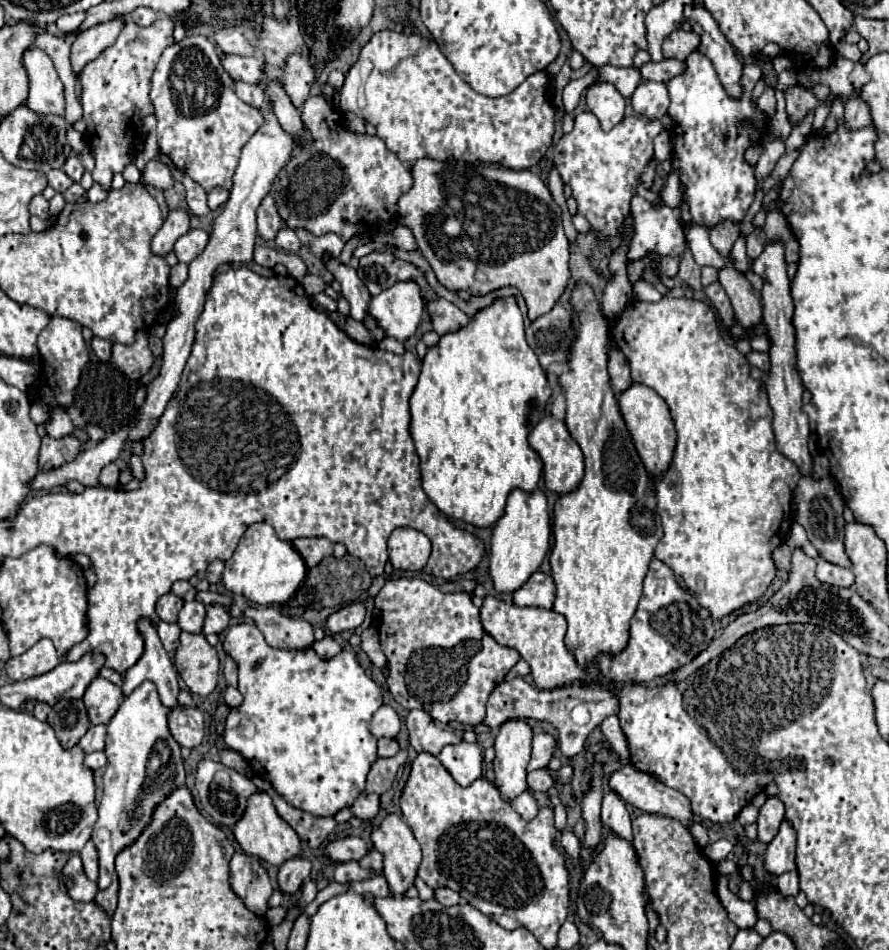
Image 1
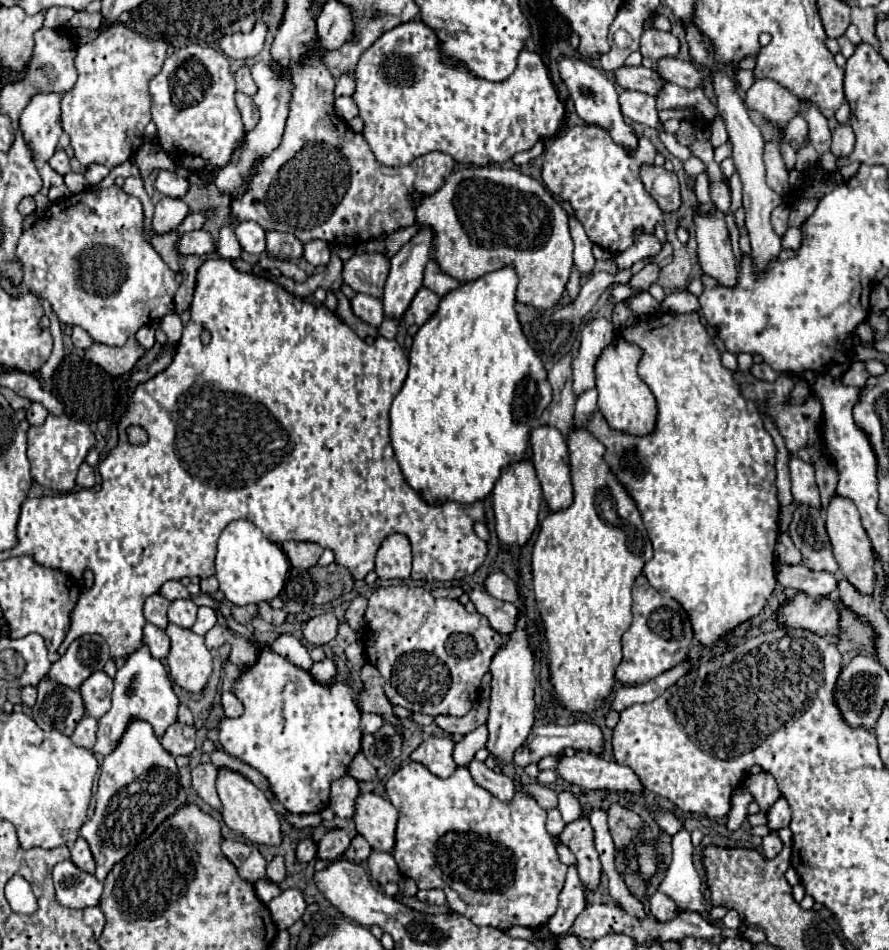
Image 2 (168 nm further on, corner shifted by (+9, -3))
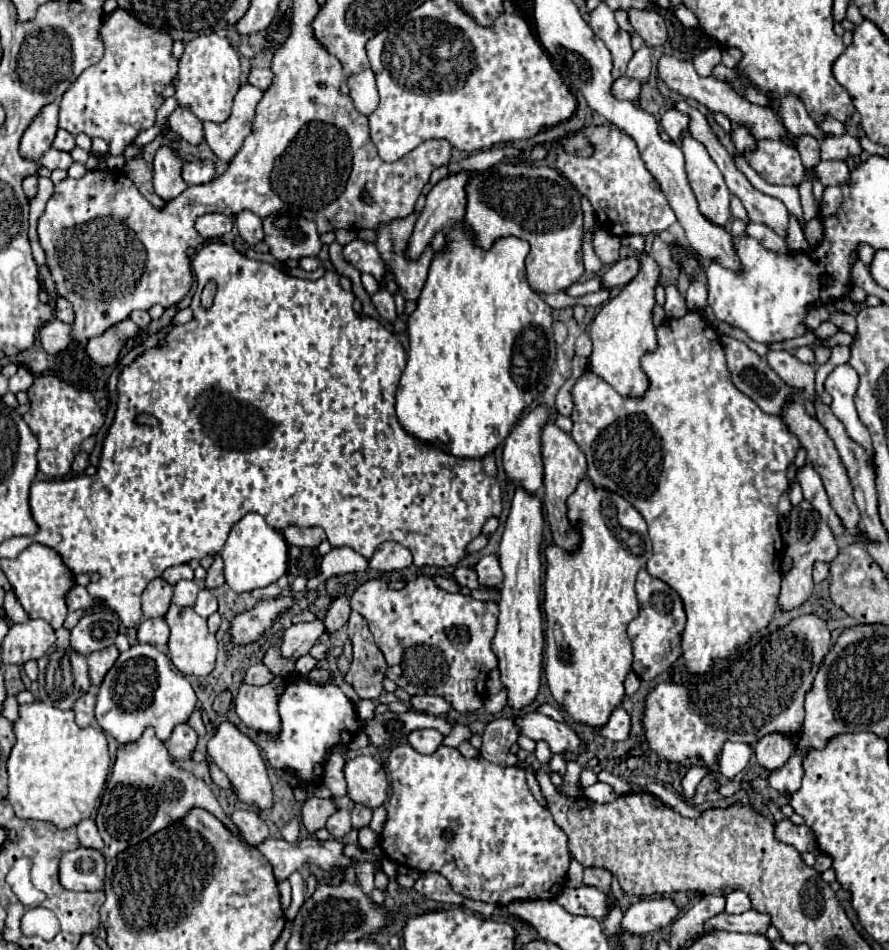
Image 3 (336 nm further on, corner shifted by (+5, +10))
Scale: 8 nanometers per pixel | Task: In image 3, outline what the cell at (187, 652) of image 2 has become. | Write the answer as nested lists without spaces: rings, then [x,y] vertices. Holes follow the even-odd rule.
[[[171,605],[165,621],[171,629],[169,637],[169,657],[173,657],[173,665],[183,673],[183,675],[195,675],[195,677],[205,677],[213,671],[215,667],[215,657],[217,657],[217,641],[215,635],[209,633],[207,621],[201,619],[191,607],[177,607]]]

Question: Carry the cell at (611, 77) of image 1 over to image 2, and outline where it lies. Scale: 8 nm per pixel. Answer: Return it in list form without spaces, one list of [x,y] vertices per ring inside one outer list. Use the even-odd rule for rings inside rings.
[[[621,66],[619,70],[615,70],[615,78],[621,88],[639,90],[651,96],[657,96],[657,92],[661,90],[661,84],[665,84],[665,80],[661,80],[655,68],[645,68],[645,66],[637,66],[637,68]]]

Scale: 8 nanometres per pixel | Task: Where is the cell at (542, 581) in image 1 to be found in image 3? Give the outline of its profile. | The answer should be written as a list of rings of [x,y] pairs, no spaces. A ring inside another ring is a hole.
[[[497,555],[483,557],[475,565],[475,571],[477,571],[477,575],[479,575],[479,579],[481,579],[483,585],[487,585],[487,587],[501,587],[501,583],[503,583],[503,571],[499,567]]]

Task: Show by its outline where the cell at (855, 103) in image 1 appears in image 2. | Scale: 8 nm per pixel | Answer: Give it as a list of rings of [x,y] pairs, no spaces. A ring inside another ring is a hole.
[[[839,124],[833,132],[833,144],[831,144],[831,152],[839,158],[839,156],[849,156],[853,152],[855,146],[855,134],[851,130],[849,124]]]

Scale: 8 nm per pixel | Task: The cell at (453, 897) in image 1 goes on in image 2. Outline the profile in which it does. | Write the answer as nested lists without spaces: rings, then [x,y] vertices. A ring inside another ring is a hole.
[[[435,888],[435,890],[419,890],[419,892],[417,892],[417,900],[423,902],[423,904],[441,906],[441,904],[445,904],[445,894],[443,894],[443,890],[439,890],[439,888]]]

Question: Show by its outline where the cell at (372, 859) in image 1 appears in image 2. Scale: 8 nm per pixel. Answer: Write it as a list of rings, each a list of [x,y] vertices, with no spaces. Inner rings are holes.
[[[355,836],[353,840],[351,840],[351,846],[347,848],[347,852],[343,854],[347,860],[353,860],[353,862],[363,862],[363,860],[367,860],[369,858],[369,854],[371,854],[371,846],[369,846],[369,842],[363,838],[363,836]]]

